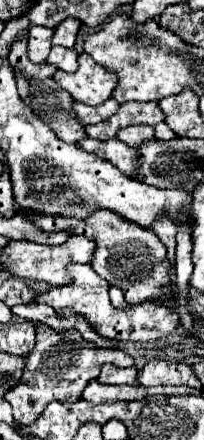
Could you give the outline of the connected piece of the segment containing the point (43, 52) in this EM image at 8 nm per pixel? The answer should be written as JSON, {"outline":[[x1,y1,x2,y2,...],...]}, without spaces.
{"outline":[[32,26,30,28,30,40,28,40,28,58,34,64,46,62,50,48,52,48,52,34,54,30,44,28,44,26]]}

